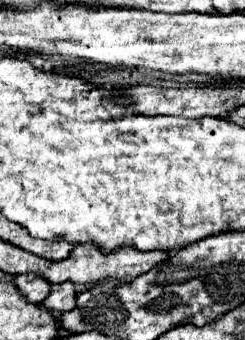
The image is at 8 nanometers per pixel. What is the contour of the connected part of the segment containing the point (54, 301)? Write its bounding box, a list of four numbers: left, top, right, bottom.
[43,282,77,312]

